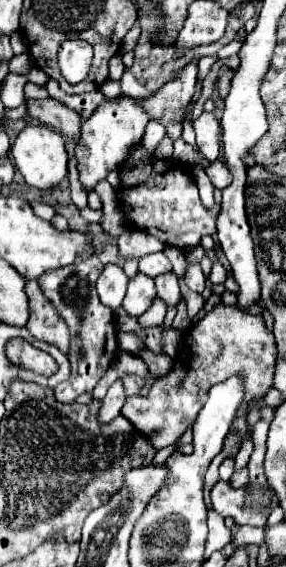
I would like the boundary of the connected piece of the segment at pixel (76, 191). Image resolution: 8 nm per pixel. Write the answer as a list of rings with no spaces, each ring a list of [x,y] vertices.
[[[75,157],[69,158],[68,171],[69,171],[69,182],[71,189],[72,202],[79,208],[83,209],[87,206],[88,193],[83,189],[78,176],[77,161]]]

